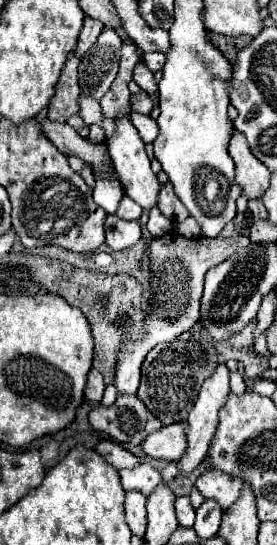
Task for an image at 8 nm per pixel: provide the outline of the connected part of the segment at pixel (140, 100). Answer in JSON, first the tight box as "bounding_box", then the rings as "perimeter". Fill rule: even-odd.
{"bounding_box":[130,92,158,114],"perimeter":[[[138,92],[136,96],[130,96],[130,108],[132,108],[132,112],[150,114],[150,110],[154,108],[154,104],[158,104],[158,96],[150,96],[146,92]]]}

